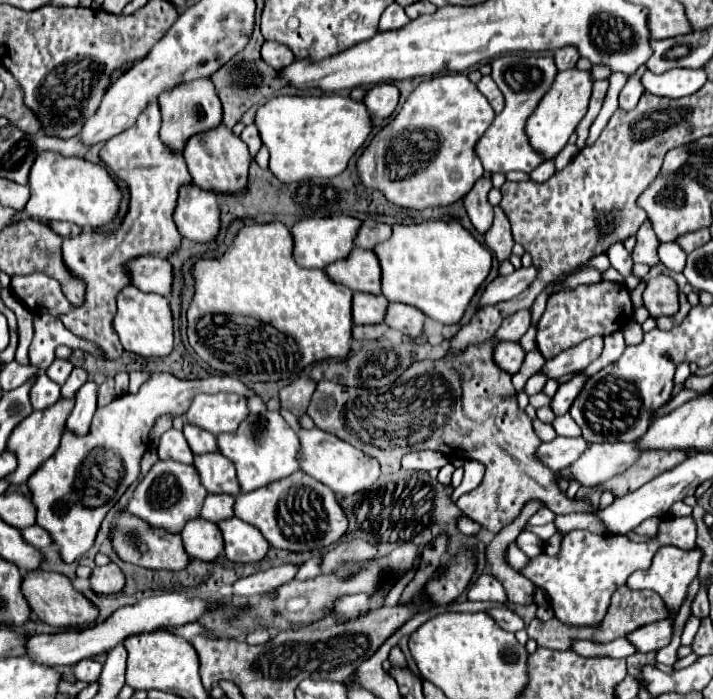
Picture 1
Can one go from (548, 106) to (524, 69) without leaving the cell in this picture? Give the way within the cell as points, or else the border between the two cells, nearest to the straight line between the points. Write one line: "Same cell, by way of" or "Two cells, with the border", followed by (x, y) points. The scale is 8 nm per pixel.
Two cells, with the border (544, 162), (544, 157), (539, 155), (528, 144), (524, 128), (527, 119), (536, 109), (543, 95), (551, 88), (558, 72)

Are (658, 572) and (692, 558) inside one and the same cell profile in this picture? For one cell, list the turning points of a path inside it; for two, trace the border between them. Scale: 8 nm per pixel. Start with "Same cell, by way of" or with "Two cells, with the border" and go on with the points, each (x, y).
Same cell, by way of (674, 563)

